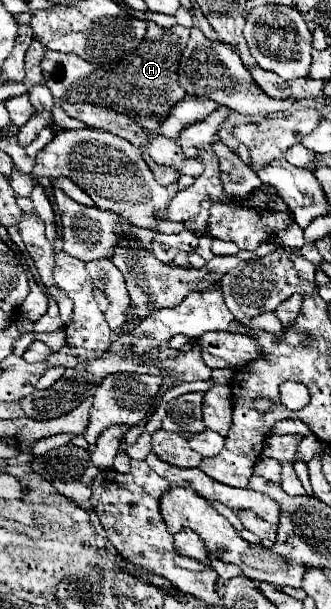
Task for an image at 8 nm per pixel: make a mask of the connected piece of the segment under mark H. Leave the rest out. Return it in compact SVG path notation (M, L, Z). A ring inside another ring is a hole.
M151 22L151 28L147 28L143 42L129 54L129 62L119 64L117 68L95 66L75 54L47 50L43 56L43 84L51 90L55 104L59 104L59 100L67 100L111 108L127 114L143 128L157 130L173 104L185 98L183 90L179 90L175 70L187 40L189 28L173 26L165 30Z

